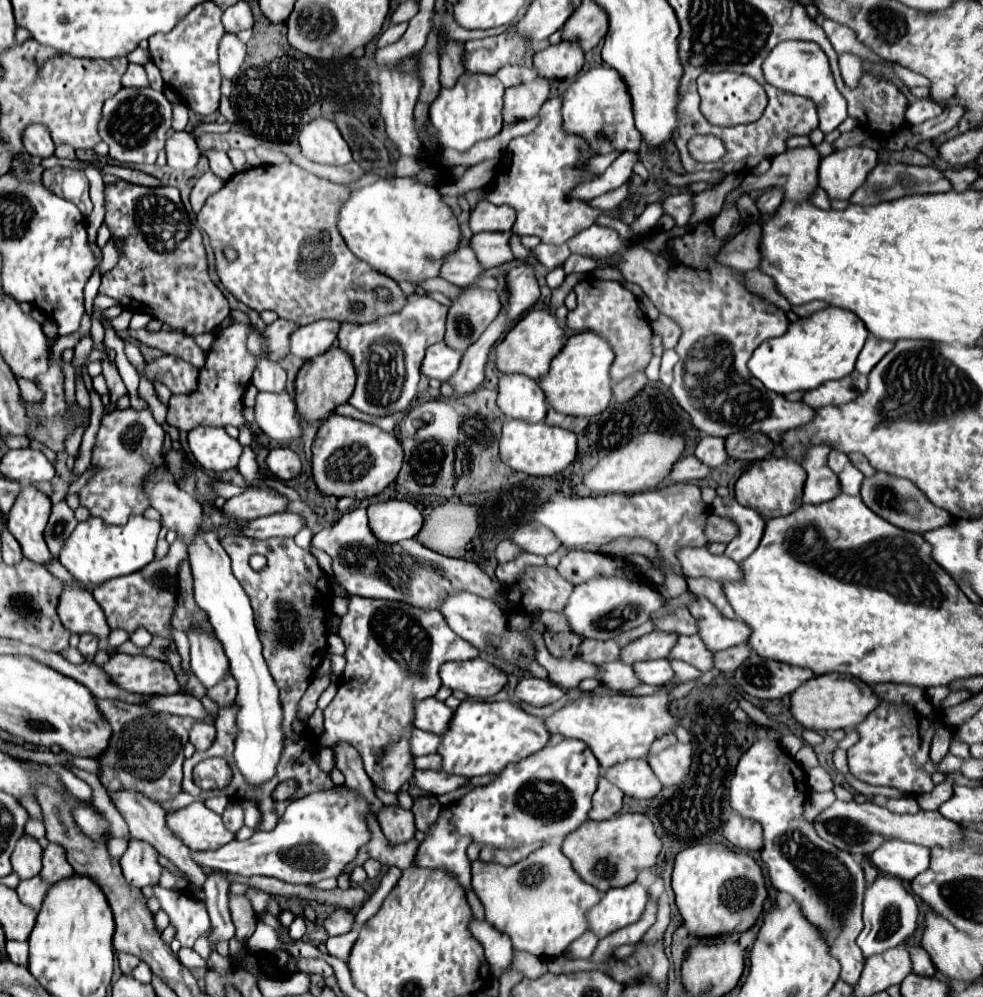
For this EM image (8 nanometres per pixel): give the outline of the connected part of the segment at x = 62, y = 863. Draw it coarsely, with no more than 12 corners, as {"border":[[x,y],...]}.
{"border":[[62,846],[42,852],[42,878],[50,884],[72,876]]}

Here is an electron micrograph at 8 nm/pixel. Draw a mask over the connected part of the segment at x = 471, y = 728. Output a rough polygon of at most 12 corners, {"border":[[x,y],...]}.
{"border":[[464,700],[442,736],[442,770],[500,774],[544,748],[542,718]]}

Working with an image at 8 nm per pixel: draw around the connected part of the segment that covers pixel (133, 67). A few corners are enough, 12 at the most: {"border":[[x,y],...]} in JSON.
{"border":[[130,64],[124,86],[148,86],[146,70]]}

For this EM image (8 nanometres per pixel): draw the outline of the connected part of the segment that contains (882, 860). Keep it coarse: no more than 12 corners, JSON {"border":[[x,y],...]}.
{"border":[[888,840],[870,858],[880,872],[910,882],[928,870],[930,850]]}

